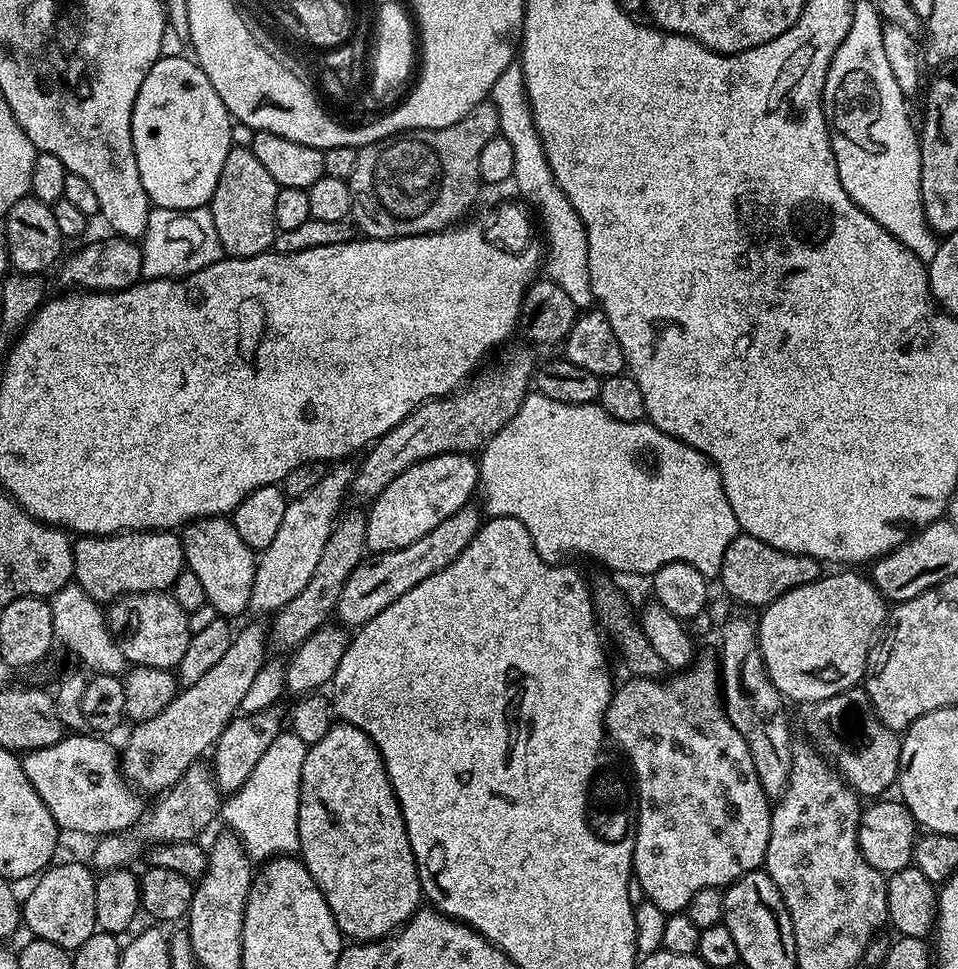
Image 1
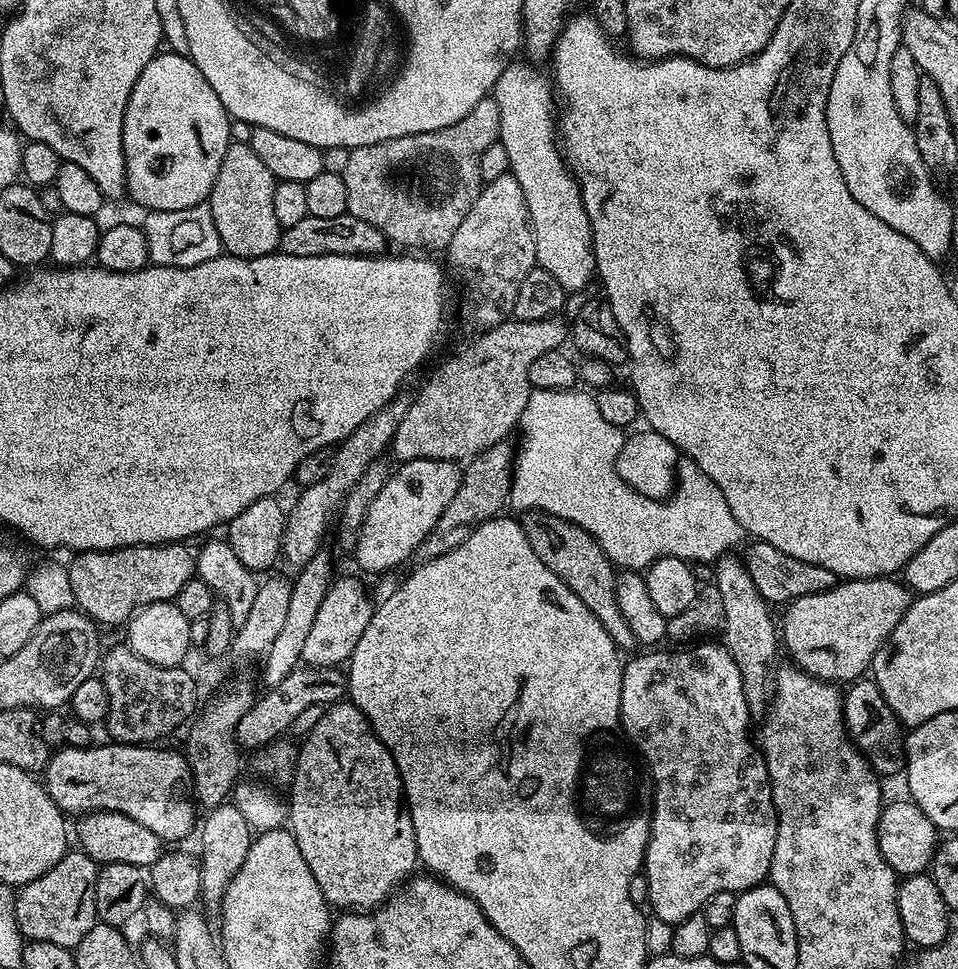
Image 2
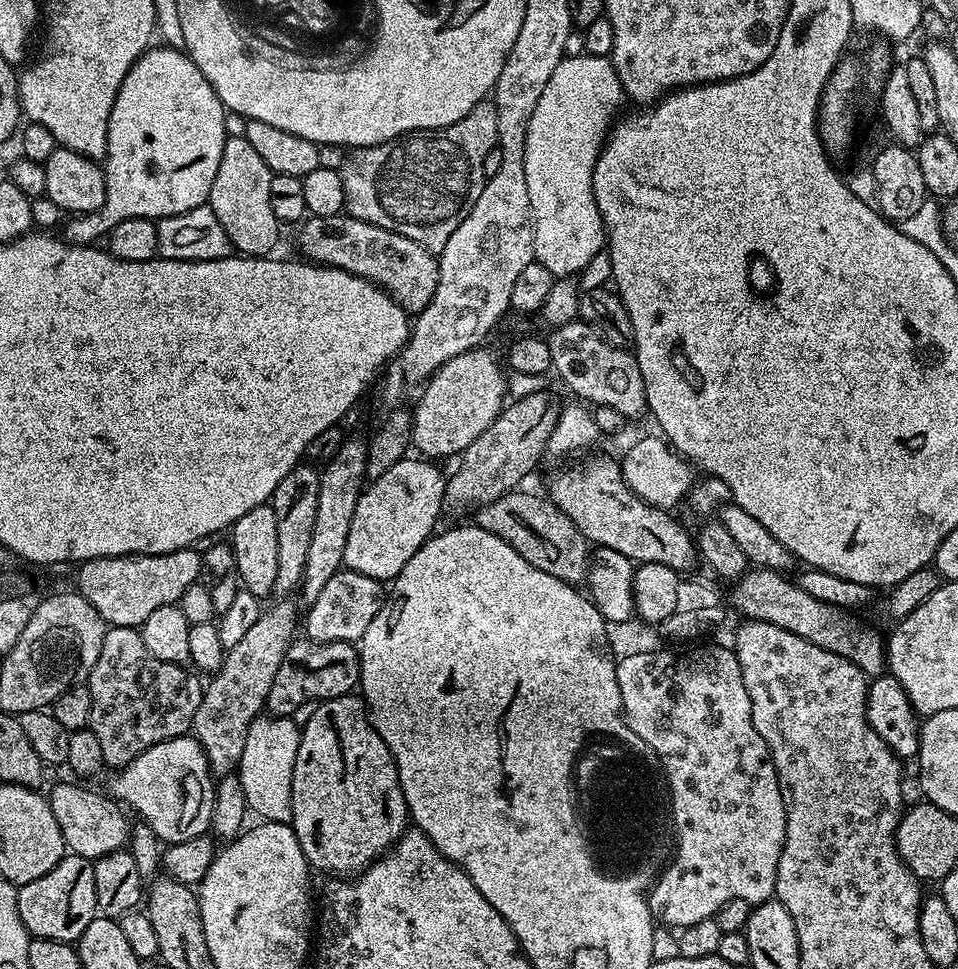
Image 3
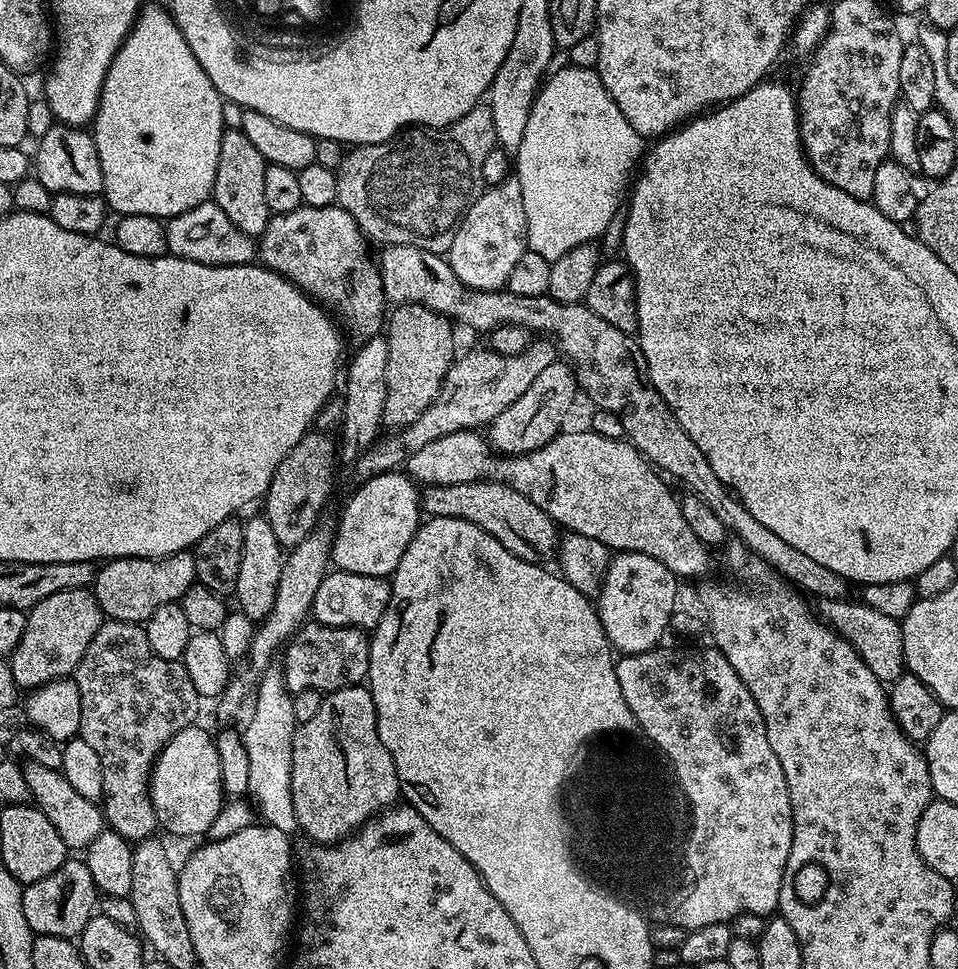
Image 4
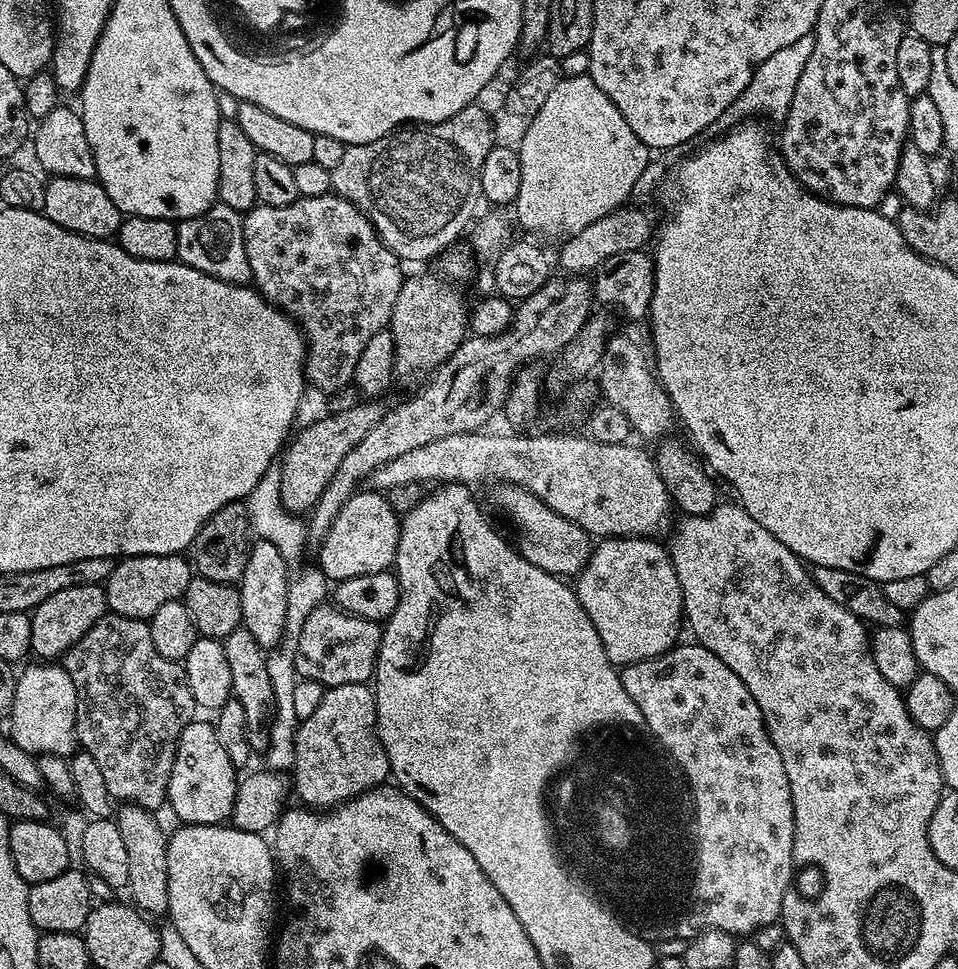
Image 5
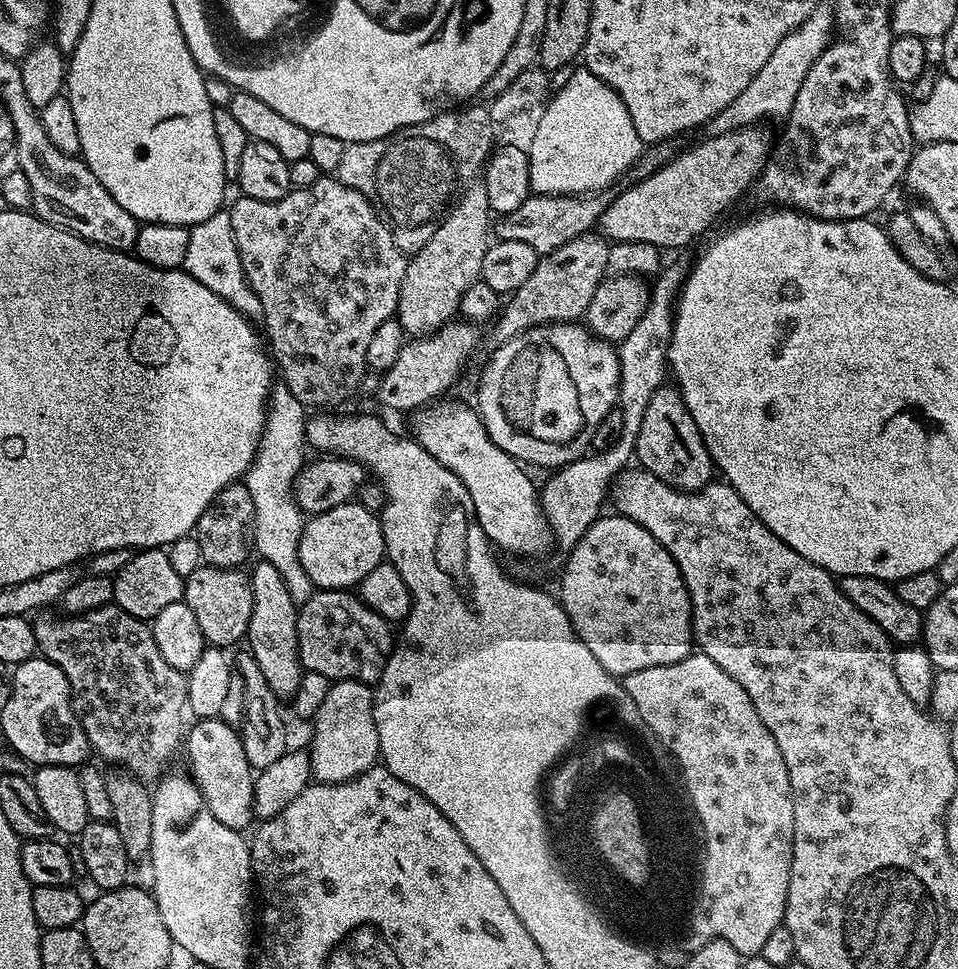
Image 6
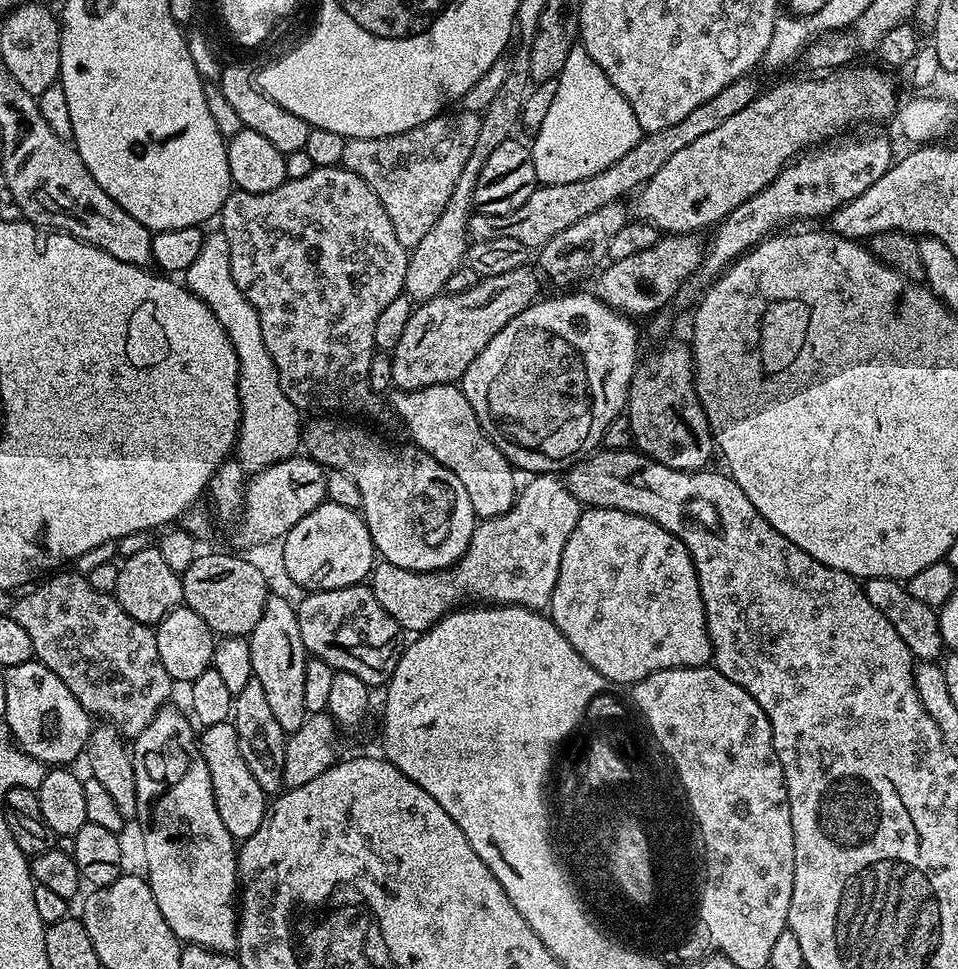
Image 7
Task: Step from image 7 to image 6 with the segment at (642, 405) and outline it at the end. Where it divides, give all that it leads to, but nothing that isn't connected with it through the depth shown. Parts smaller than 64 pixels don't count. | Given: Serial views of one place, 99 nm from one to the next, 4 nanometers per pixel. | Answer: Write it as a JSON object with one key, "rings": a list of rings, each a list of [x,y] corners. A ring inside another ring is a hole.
{"rings":[[[661,386],[654,398],[650,398],[650,406],[646,406],[646,414],[642,414],[642,430],[638,430],[635,459],[638,464],[640,460],[639,467],[643,471],[654,474],[681,492],[699,492],[701,488],[713,483],[712,455],[706,450],[698,422],[690,418],[690,410],[684,405],[679,388]]]}

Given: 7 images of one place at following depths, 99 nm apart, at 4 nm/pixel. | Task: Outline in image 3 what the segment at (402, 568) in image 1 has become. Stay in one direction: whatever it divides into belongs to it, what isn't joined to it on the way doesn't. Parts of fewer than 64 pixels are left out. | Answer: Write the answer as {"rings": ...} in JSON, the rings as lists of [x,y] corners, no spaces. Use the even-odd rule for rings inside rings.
{"rings":[[[543,390],[520,396],[513,404],[511,401],[505,406],[498,418],[460,453],[456,473],[447,477],[444,486],[447,515],[475,513],[477,508],[502,498],[502,494],[519,489],[523,485],[520,483],[535,470],[536,463],[546,456],[548,439],[559,417],[560,408],[552,405],[551,398]]]}

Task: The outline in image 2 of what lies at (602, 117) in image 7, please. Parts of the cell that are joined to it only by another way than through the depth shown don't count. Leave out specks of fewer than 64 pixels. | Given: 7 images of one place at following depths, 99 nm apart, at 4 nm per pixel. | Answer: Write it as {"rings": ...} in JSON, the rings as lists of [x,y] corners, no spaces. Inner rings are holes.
{"rings":[[[519,62],[502,70],[491,96],[498,102],[500,143],[506,148],[510,175],[518,178],[532,223],[536,262],[564,287],[565,293],[580,292],[596,276],[592,227],[582,202],[580,184],[568,167],[558,143],[558,116],[552,113],[554,88],[540,76],[531,76]]]}

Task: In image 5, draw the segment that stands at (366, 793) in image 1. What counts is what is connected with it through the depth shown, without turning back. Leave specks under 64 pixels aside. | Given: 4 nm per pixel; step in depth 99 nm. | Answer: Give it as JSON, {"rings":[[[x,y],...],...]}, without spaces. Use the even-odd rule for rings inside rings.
{"rings":[[[343,684],[328,688],[318,710],[314,710],[310,718],[299,721],[290,776],[294,781],[295,795],[296,792],[300,795],[299,803],[313,810],[327,810],[337,804],[345,804],[371,788],[381,787],[389,779],[386,750],[376,733],[376,694],[368,684]]]}

